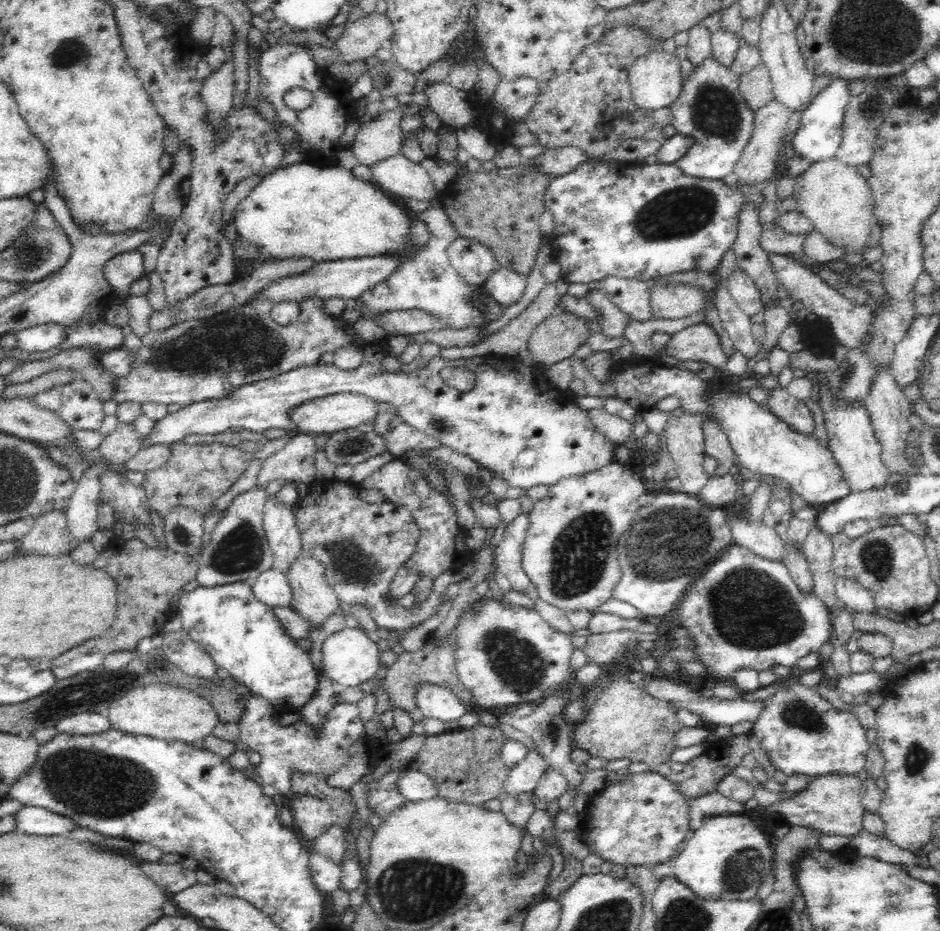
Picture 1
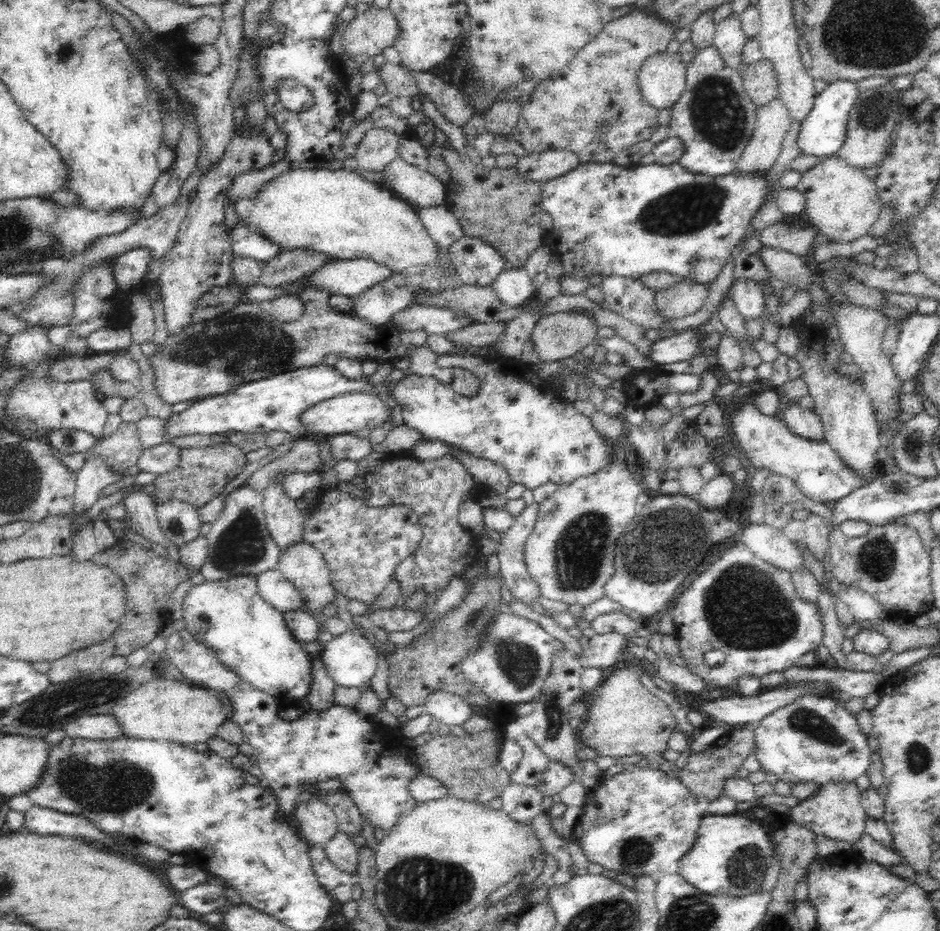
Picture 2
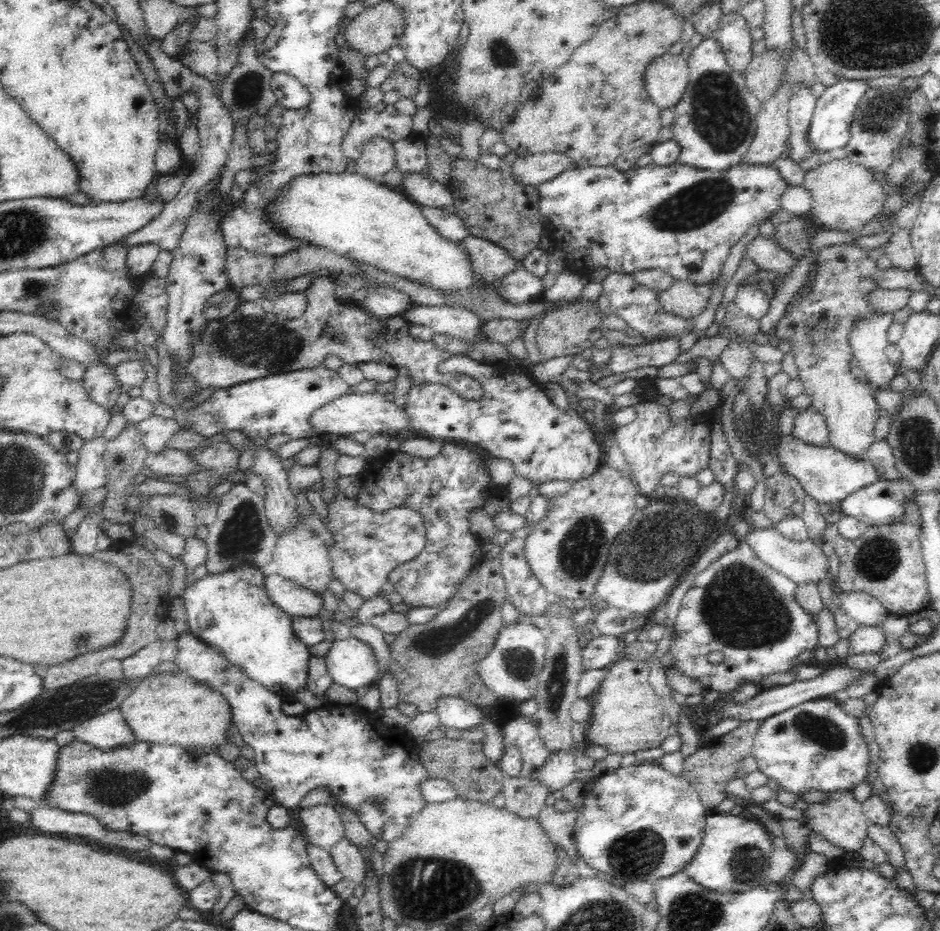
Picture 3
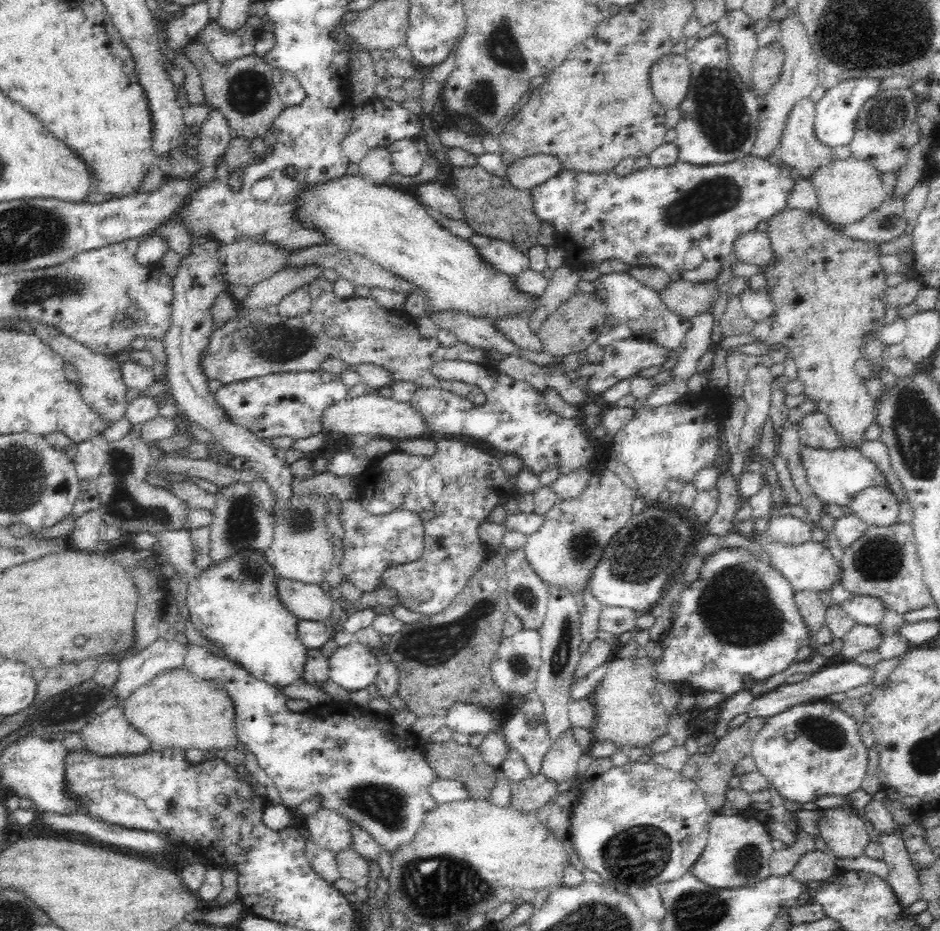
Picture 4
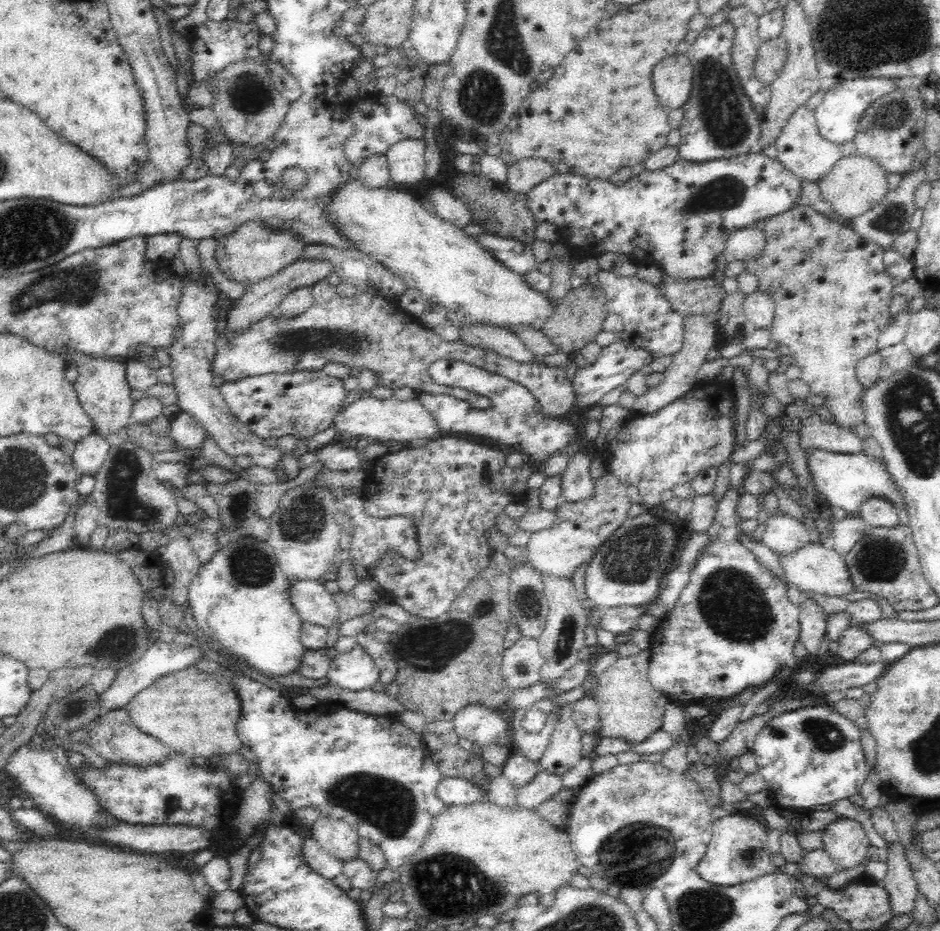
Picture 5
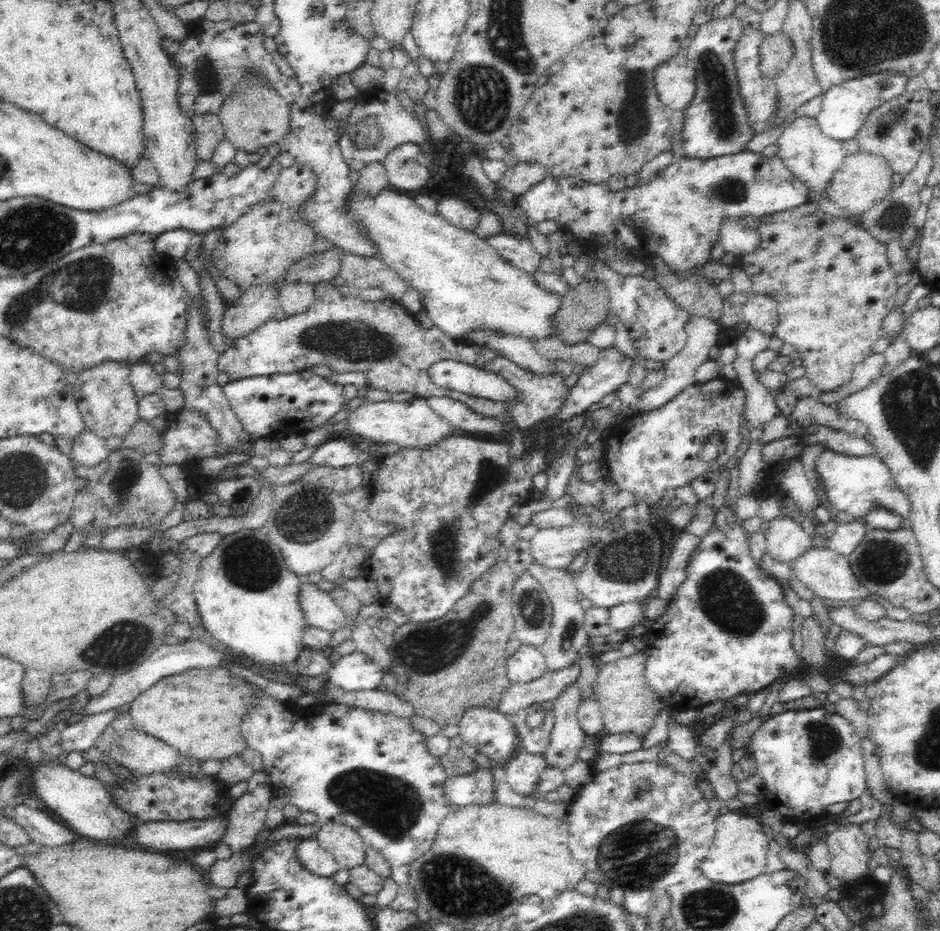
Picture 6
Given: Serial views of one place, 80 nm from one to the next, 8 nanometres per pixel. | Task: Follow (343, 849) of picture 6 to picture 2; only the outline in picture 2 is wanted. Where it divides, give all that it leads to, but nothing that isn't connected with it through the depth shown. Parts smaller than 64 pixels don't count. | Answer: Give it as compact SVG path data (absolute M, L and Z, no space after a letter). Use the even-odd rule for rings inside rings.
M316 798L299 802L294 816L300 824L301 837L310 845L322 846L339 832L338 820L331 806Z

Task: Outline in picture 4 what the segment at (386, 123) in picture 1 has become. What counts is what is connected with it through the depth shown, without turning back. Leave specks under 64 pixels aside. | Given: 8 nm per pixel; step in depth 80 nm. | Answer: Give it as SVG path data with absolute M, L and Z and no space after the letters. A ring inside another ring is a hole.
M376 146L366 152L366 156L358 162L359 175L366 182L375 185L386 185L388 176L393 174L394 164L389 147Z

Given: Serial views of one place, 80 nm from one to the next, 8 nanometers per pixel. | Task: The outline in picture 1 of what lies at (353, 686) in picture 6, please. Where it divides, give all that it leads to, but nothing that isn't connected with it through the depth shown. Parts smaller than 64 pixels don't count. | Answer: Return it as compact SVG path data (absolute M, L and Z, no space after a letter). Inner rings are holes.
M345 626L341 631L328 635L323 642L323 670L330 680L344 684L344 686L358 686L366 680L373 678L381 668L380 650L376 647L374 639L371 639L362 629Z

